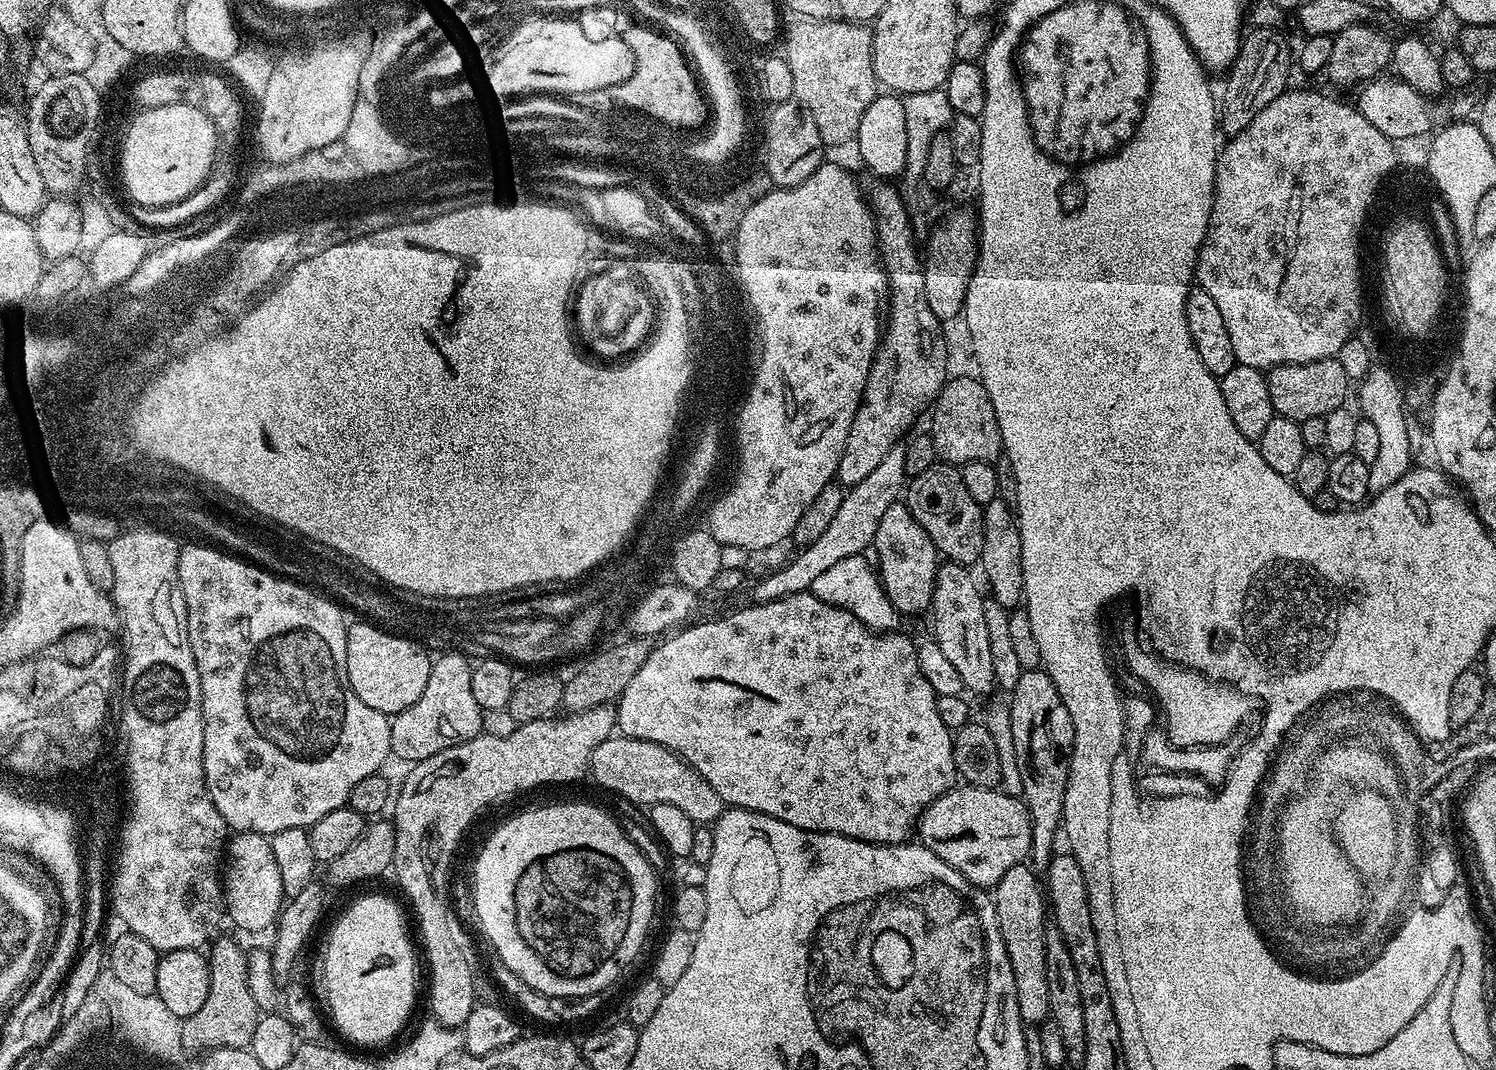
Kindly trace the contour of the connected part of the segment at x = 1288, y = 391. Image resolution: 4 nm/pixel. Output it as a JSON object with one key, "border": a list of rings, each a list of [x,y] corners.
{"border":[[[1315,360],[1301,364],[1279,364],[1266,372],[1270,402],[1275,415],[1285,416],[1297,422],[1316,420],[1329,416],[1334,410],[1345,407],[1350,381],[1346,370],[1342,370],[1342,362],[1331,360]]]}

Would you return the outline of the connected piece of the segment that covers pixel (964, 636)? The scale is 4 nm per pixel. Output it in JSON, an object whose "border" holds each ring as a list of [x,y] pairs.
{"border":[[[951,562],[941,563],[939,565],[939,567],[937,567],[937,570],[936,570],[936,585],[934,586],[934,594],[932,595],[932,606],[931,606],[931,609],[930,609],[930,617],[932,616],[932,632],[933,632],[933,633],[931,632],[931,635],[934,637],[936,644],[938,646],[942,646],[942,650],[944,651],[944,653],[946,653],[946,658],[949,659],[949,661],[951,663],[953,663],[953,667],[956,667],[958,674],[961,675],[961,677],[962,677],[962,682],[964,684],[965,689],[969,693],[972,692],[974,694],[984,696],[984,695],[990,693],[992,690],[995,691],[996,682],[995,682],[994,670],[992,670],[992,657],[990,655],[990,630],[986,630],[986,614],[984,613],[984,602],[985,602],[986,596],[985,596],[985,593],[982,591],[982,588],[981,588],[982,593],[980,593],[980,588],[979,588],[978,585],[976,585],[975,578],[972,577],[972,571],[973,571],[973,569],[971,567],[968,567],[968,566],[965,566],[965,565],[962,565],[962,564],[953,564]]]}

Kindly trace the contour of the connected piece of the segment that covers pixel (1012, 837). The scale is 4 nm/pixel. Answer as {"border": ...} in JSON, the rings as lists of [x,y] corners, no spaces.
{"border":[[[972,785],[953,787],[920,816],[918,840],[942,862],[967,878],[972,885],[993,889],[1011,866],[1023,863],[1031,853],[1032,823],[1023,799],[999,789]]]}

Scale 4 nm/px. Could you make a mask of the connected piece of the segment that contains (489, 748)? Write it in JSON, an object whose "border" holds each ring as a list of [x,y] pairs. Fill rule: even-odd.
{"border":[[[600,704],[585,712],[563,715],[525,724],[517,723],[514,732],[506,738],[481,734],[470,738],[470,742],[462,742],[458,746],[450,746],[450,750],[442,750],[442,754],[417,760],[409,767],[412,769],[409,770],[400,793],[395,793],[394,807],[391,809],[393,812],[390,812],[391,822],[396,828],[391,871],[396,872],[401,890],[408,895],[412,912],[416,915],[416,924],[420,927],[418,940],[422,945],[423,959],[424,956],[428,959],[428,1004],[432,1007],[431,1015],[440,1024],[463,1028],[466,1018],[470,1018],[478,1003],[476,984],[472,981],[472,960],[468,957],[468,936],[464,933],[467,931],[455,916],[449,899],[452,855],[455,854],[464,831],[475,822],[479,812],[486,811],[491,804],[496,804],[515,792],[528,792],[539,784],[568,784],[571,780],[578,779],[583,772],[585,775],[589,771],[594,749],[602,746],[602,742],[606,742],[618,728],[616,708],[612,704]]]}

